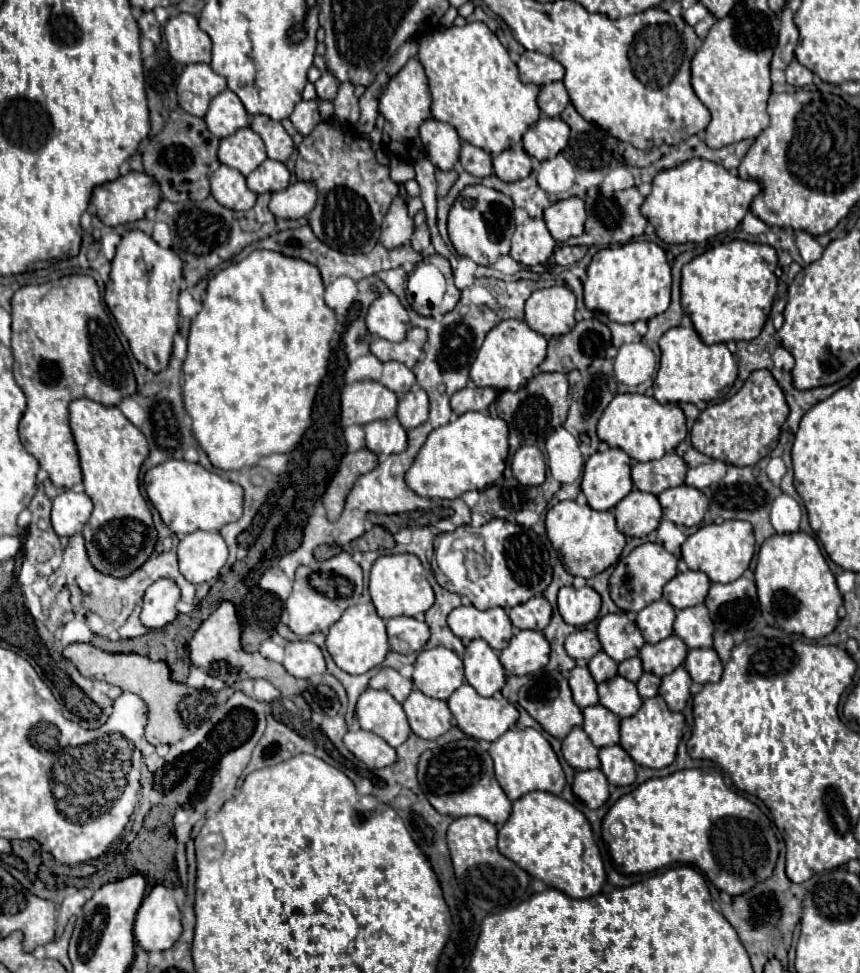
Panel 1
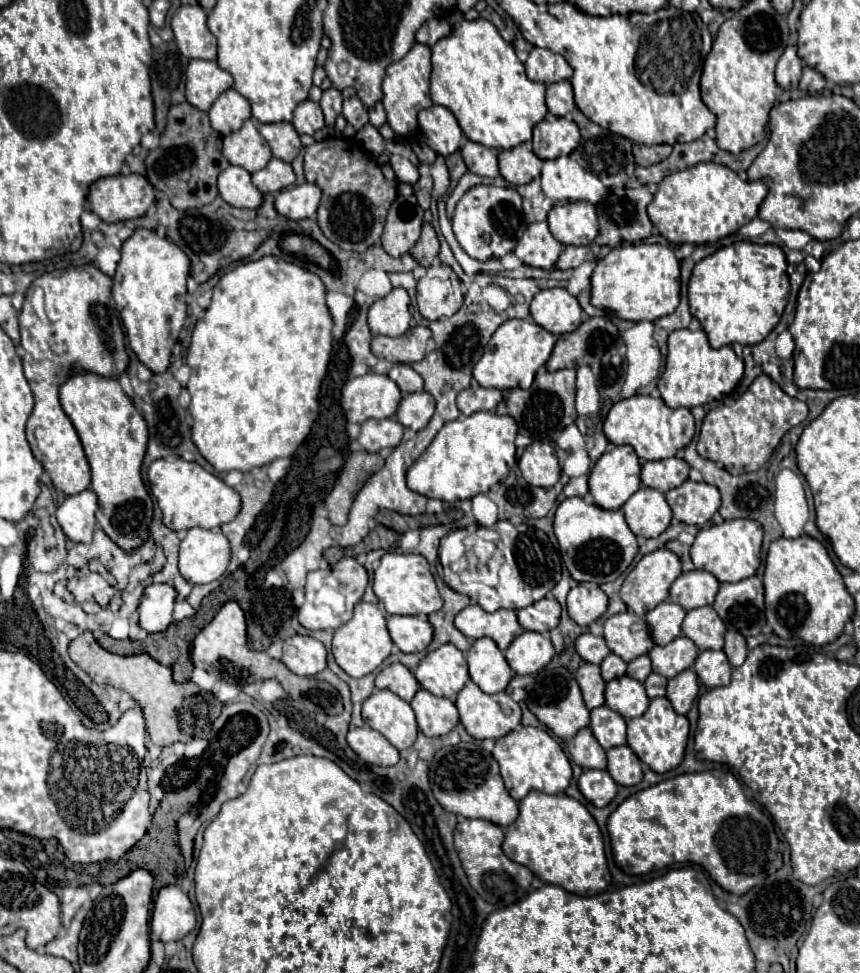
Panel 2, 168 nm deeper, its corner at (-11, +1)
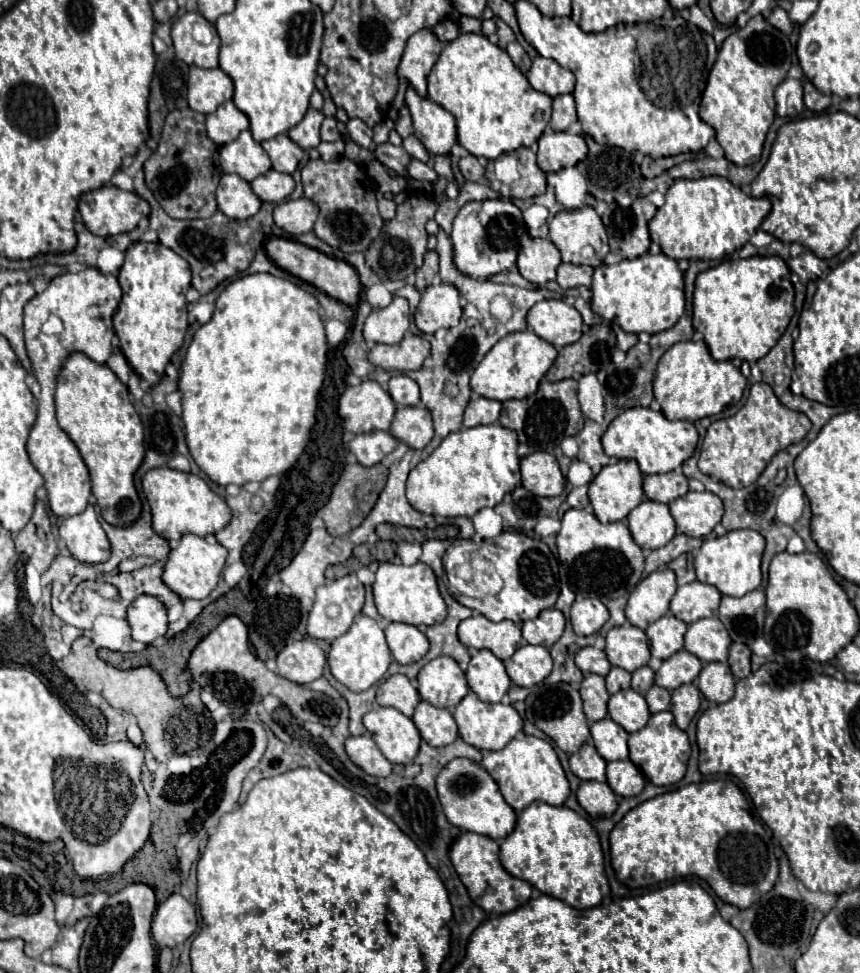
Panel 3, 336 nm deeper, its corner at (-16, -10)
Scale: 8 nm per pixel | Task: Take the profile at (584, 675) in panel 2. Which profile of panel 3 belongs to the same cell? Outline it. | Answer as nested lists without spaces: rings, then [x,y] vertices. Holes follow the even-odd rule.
[[[586,675],[580,685],[580,695],[584,701],[584,715],[590,723],[600,721],[608,713],[608,691],[604,687],[604,677],[600,675]]]

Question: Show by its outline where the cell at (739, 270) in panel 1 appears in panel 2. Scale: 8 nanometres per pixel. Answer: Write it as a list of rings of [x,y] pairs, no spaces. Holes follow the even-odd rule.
[[[737,242],[695,264],[689,280],[691,314],[707,332],[711,348],[739,342],[759,344],[779,322],[789,296],[787,260],[775,244]]]

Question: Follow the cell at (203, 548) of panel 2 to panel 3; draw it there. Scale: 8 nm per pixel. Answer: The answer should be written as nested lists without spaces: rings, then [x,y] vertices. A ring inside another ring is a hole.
[[[188,533],[180,539],[176,549],[170,549],[168,561],[164,565],[162,581],[182,599],[206,599],[210,591],[218,585],[226,557],[228,551],[216,541],[215,533],[208,533],[206,537]]]

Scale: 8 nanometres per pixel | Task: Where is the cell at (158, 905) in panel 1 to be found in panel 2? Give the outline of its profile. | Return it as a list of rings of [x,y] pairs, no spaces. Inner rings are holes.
[[[179,886],[161,888],[153,904],[151,934],[161,942],[177,942],[193,928],[195,910],[187,894]]]

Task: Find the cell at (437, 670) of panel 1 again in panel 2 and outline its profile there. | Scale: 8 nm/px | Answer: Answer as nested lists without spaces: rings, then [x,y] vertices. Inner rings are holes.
[[[445,644],[437,650],[427,652],[415,672],[421,688],[435,696],[455,698],[459,690],[469,682],[469,670],[465,654],[453,644]]]

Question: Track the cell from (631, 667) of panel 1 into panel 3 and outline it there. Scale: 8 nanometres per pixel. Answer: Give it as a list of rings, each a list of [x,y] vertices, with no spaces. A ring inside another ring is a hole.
[[[646,665],[646,667],[640,667],[632,673],[632,689],[640,695],[646,695],[646,691],[654,685],[654,671]]]

